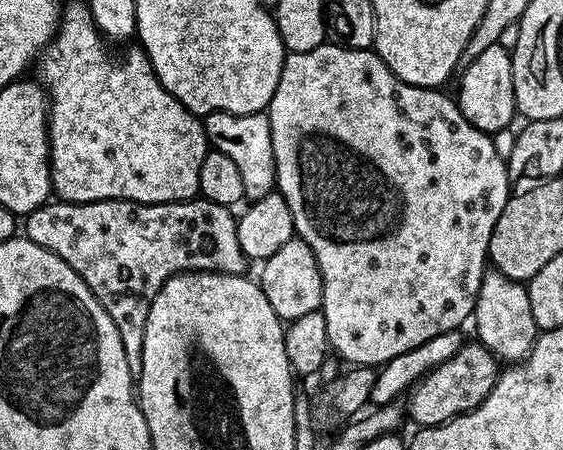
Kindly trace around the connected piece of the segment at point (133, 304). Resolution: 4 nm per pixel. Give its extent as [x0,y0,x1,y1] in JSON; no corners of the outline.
[24,196,248,378]

